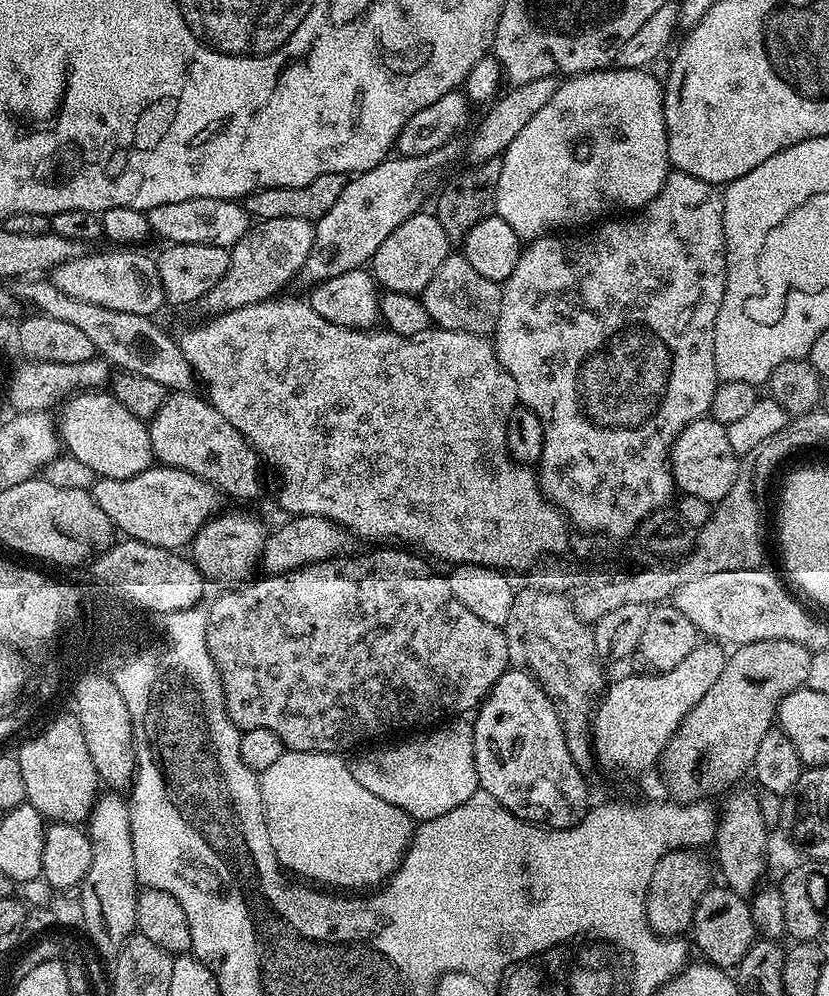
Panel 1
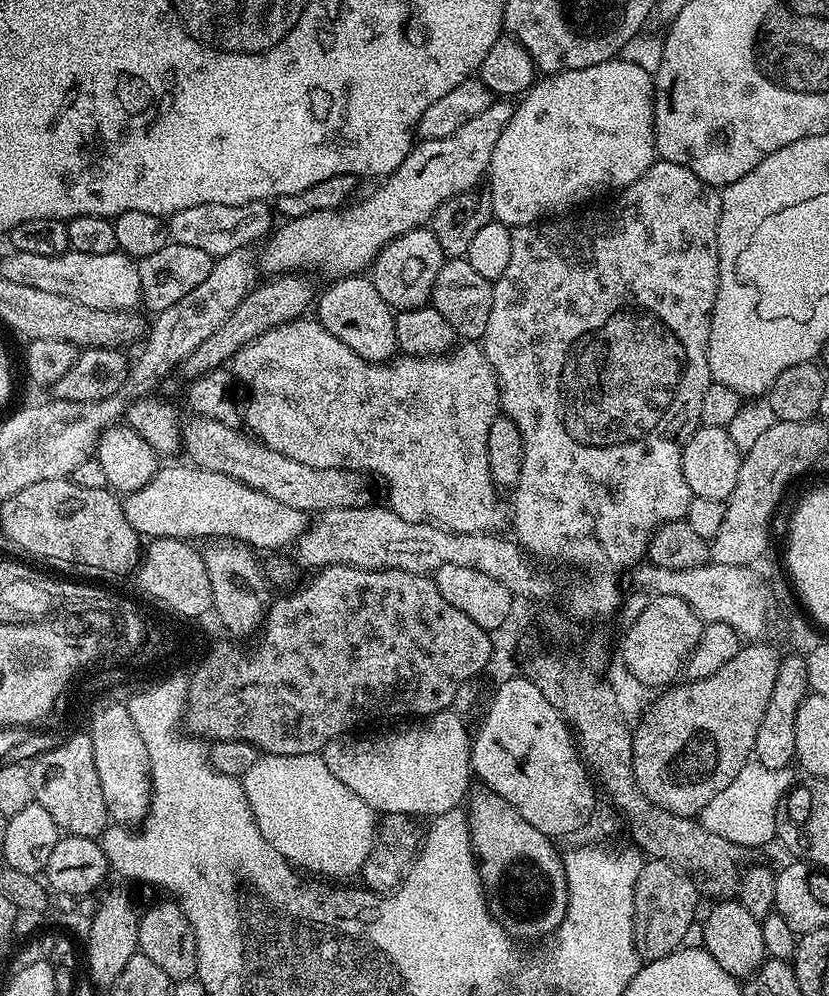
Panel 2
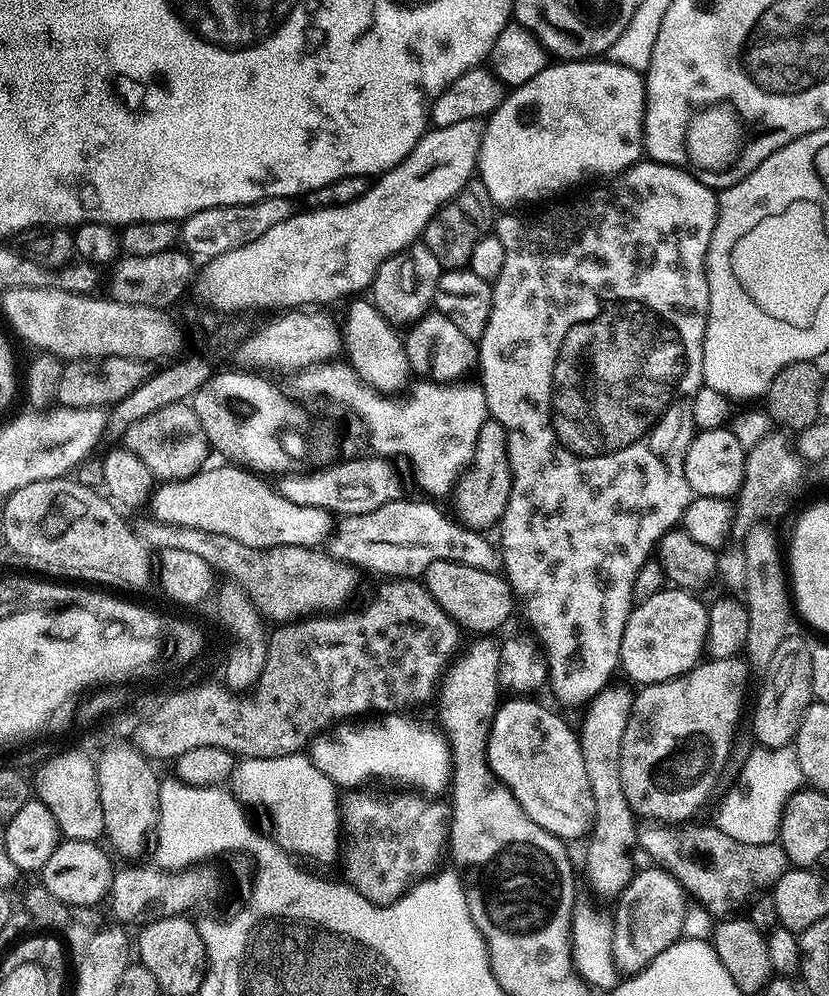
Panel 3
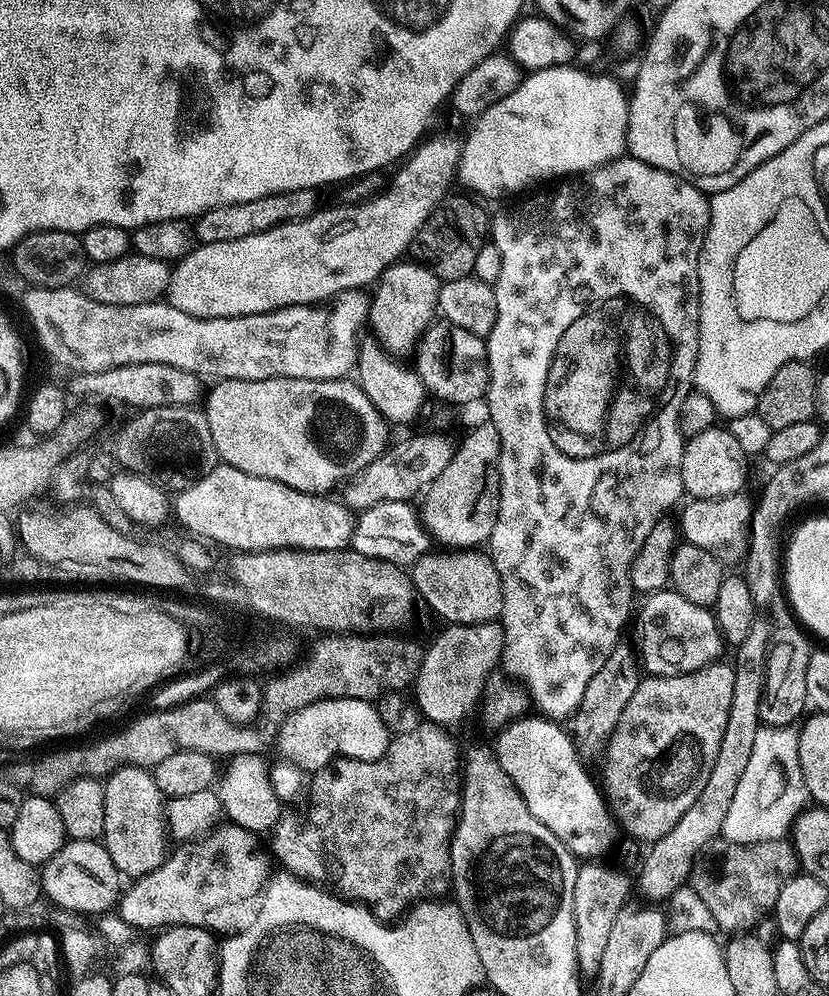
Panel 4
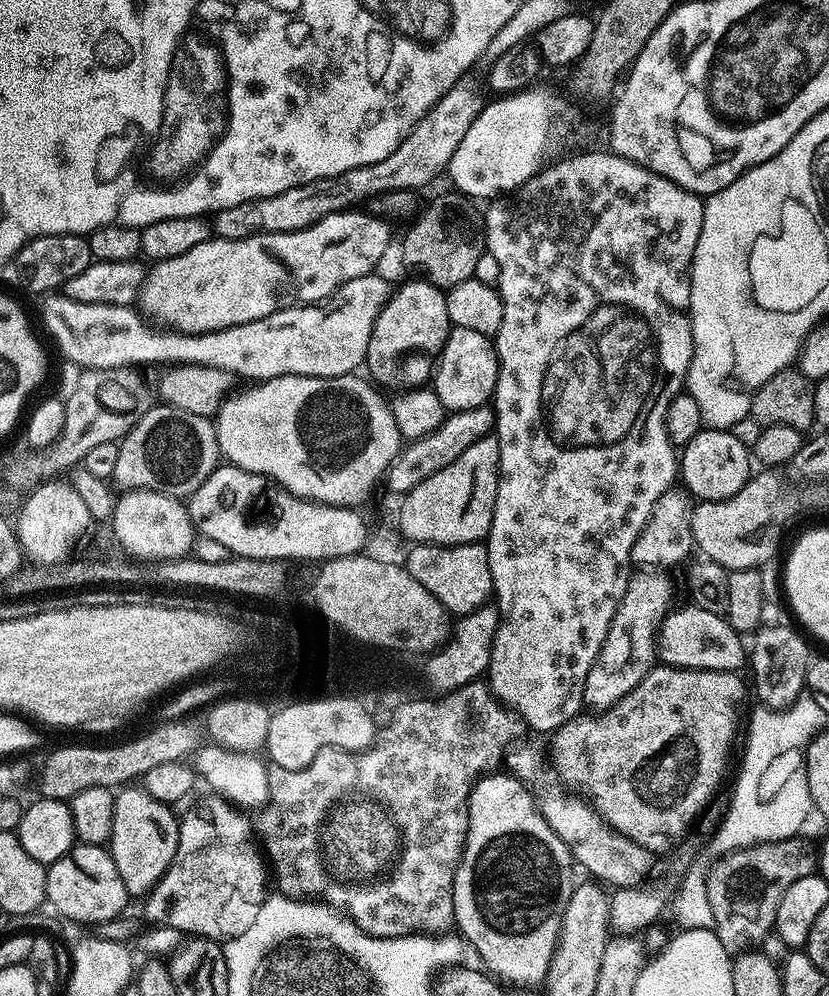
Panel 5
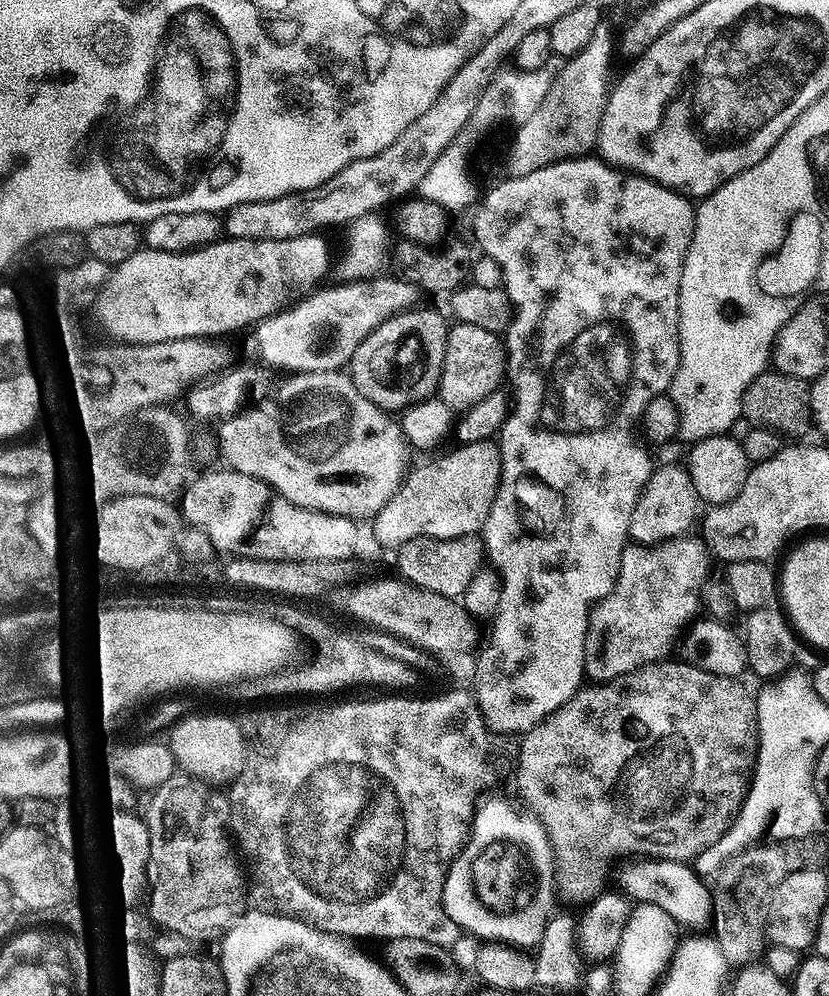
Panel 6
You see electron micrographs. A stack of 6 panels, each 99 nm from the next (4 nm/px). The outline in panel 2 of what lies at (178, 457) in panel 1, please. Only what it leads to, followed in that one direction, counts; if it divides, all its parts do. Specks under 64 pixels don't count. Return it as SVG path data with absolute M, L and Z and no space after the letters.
M195 414L189 415L183 421L180 430L180 443L182 445L183 455L188 455L187 459L191 461L197 468L205 468L210 470L214 474L226 474L230 478L234 478L238 482L242 482L246 486L250 486L254 490L258 490L262 494L270 494L270 498L274 498L277 502L283 502L285 506L294 506L294 510L302 510L309 514L319 514L322 512L328 512L331 508L362 508L373 503L372 500L372 488L368 485L369 477L363 472L349 472L347 468L315 468L314 466L306 466L306 462L294 462L294 458L286 458L282 454L278 454L278 450L270 450L270 446L266 446L261 440L256 439L255 436L249 434L247 431L241 430L239 432L236 428L231 428L231 423L223 420L215 420L209 416L198 416Z

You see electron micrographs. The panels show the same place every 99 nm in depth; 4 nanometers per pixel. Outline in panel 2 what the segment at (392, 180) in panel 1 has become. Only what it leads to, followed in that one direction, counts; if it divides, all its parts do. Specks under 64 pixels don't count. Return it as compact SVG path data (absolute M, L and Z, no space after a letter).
M276 274L269 279L272 280L269 284L261 283L253 288L250 295L238 302L238 306L229 314L226 322L222 322L222 326L218 326L218 330L214 330L214 334L210 334L210 338L206 338L206 342L202 342L202 346L198 346L194 354L190 354L190 358L184 360L182 371L188 378L195 378L223 369L238 349L264 334L266 330L274 330L286 322L301 319L307 313L304 311L307 308L309 311L314 304L312 284L304 276L307 275Z

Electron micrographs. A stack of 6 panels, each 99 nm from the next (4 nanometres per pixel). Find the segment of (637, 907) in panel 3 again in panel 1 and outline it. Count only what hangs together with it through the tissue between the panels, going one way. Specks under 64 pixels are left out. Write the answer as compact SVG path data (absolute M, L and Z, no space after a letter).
M688 850L667 852L658 862L658 866L654 866L654 874L650 878L648 887L648 896L644 899L644 909L650 926L658 936L683 937L691 929L694 910L698 906L702 894L707 892L713 883L713 865L711 868L706 861L699 860L690 853L691 851Z

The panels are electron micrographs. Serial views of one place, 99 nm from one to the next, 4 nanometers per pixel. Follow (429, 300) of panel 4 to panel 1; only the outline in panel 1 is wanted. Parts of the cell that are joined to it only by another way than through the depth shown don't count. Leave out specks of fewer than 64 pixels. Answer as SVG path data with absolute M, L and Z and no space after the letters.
M428 210L415 212L406 218L406 222L402 222L402 226L394 229L382 246L378 246L370 261L372 278L381 289L415 296L424 291L430 278L434 278L434 270L438 270L450 254L448 247L448 235L446 230L442 230L442 222L438 222L436 215Z

